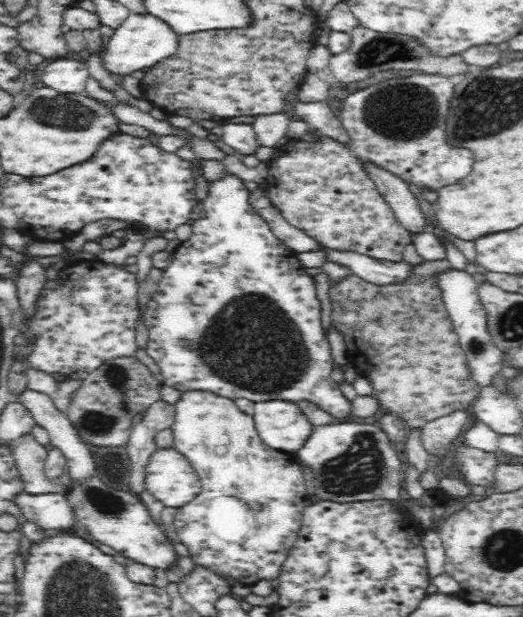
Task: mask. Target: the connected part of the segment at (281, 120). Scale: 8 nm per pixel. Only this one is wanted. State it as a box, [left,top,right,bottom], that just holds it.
[248,112,289,148]

